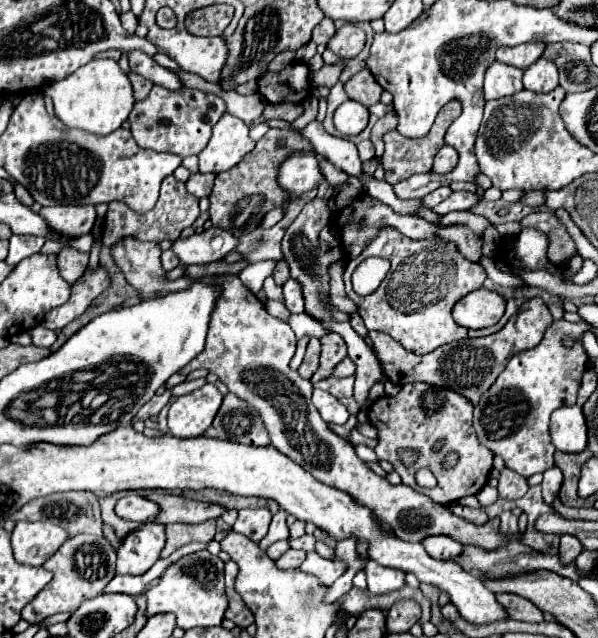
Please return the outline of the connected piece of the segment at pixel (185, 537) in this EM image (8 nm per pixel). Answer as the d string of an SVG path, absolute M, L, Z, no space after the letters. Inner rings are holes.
M214 520L202 524L166 524L166 546L160 556L168 558L174 550L188 542L210 542L214 534Z

